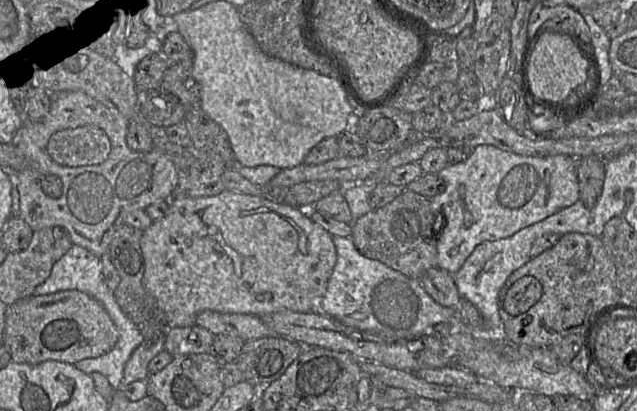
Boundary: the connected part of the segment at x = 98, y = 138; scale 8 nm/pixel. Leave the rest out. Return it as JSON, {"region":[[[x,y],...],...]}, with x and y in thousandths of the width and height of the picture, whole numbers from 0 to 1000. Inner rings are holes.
{"region":[[[146,304],[89,319],[72,355],[78,384],[105,406],[159,399],[170,384],[173,365],[170,328]]]}

